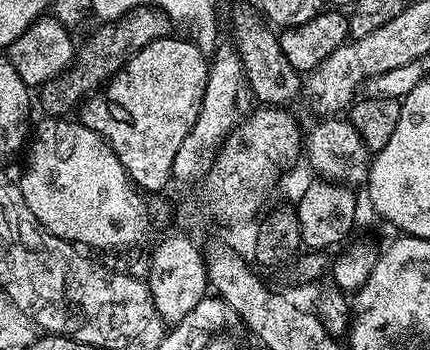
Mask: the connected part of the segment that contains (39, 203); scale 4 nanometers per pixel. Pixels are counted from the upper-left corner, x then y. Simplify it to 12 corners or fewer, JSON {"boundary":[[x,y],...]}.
{"boundary":[[81,121],[34,128],[17,181],[75,245],[145,240],[150,208]]}

